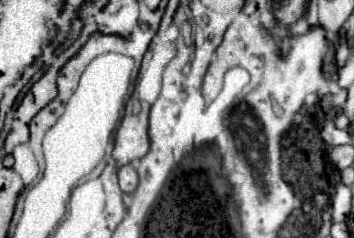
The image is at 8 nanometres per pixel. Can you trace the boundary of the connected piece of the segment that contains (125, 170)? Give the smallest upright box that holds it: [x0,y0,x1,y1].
[119,164,139,194]

